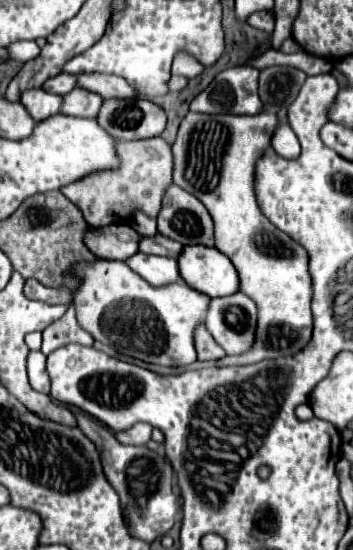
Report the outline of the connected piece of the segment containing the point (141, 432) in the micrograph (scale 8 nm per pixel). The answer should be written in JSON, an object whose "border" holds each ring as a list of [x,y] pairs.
{"border":[[[135,424],[125,432],[117,432],[117,438],[121,438],[121,442],[125,444],[147,444],[151,440],[151,432],[153,432],[151,424]]]}

